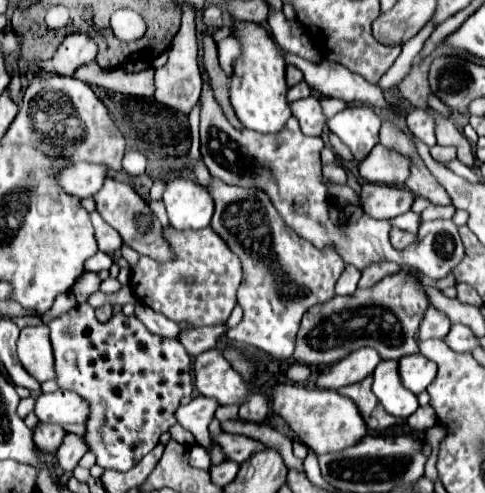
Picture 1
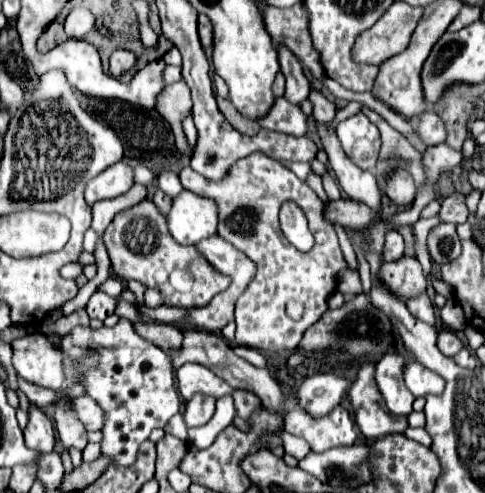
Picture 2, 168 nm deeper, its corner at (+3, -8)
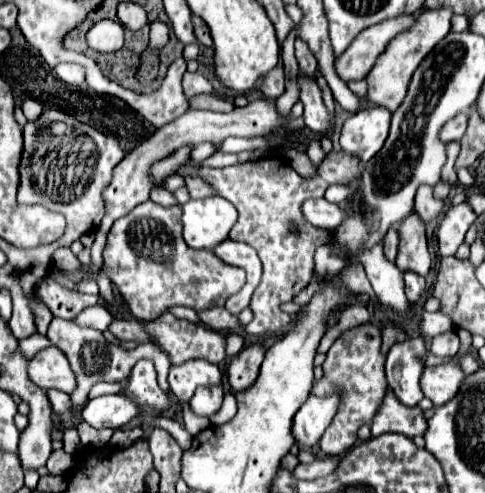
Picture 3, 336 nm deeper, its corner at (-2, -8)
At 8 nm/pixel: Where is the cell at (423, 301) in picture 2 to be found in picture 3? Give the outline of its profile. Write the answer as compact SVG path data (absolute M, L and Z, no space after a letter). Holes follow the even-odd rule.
M405 272L405 284L407 284L407 298L411 300L411 304L417 304L427 290L425 278L415 276L413 272Z

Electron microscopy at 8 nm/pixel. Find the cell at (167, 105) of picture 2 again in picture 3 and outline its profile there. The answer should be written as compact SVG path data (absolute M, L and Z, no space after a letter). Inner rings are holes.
M185 72L185 76L183 76L183 92L185 92L187 102L191 102L191 98L197 96L197 94L213 92L213 86L199 72L193 72L193 74L191 72Z

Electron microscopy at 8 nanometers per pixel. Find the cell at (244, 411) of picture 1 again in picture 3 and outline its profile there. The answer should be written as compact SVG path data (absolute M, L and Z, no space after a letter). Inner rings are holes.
M251 344L233 356L229 364L229 384L233 392L243 392L255 384L263 356L265 348L261 344Z

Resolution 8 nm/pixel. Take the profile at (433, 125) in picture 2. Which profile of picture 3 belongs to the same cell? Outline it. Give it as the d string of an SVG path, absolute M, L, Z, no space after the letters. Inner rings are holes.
M457 114L453 120L449 120L441 132L439 132L439 138L443 142L453 142L453 140L461 140L461 136L465 134L465 128L467 128L467 114Z

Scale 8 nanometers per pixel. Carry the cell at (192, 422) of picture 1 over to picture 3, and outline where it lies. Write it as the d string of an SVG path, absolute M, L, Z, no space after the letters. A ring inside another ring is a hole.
M197 388L195 396L189 400L189 406L197 416L209 418L221 408L221 400L223 400L223 388Z

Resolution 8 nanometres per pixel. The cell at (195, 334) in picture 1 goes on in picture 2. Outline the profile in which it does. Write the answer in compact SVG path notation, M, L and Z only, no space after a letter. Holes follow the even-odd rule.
M142 320L142 324L134 324L134 330L138 332L138 336L142 336L144 340L150 340L152 344L158 344L158 348L162 348L166 352L170 348L178 348L182 342L180 328L176 328L172 324Z

